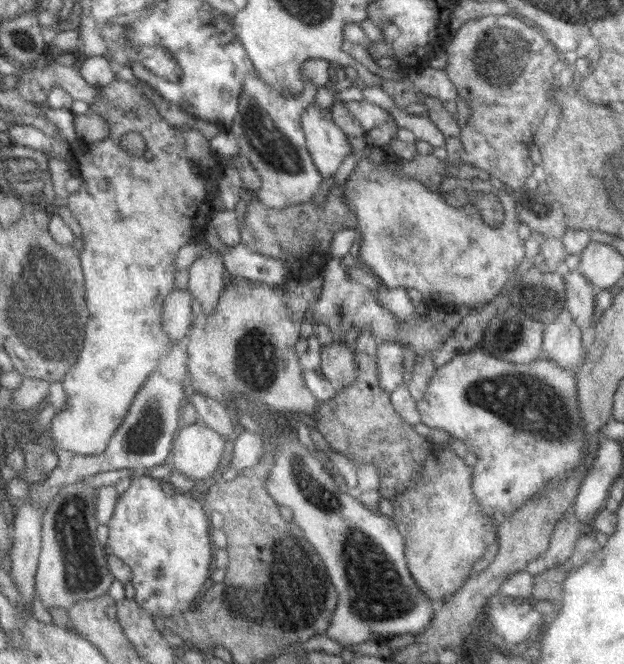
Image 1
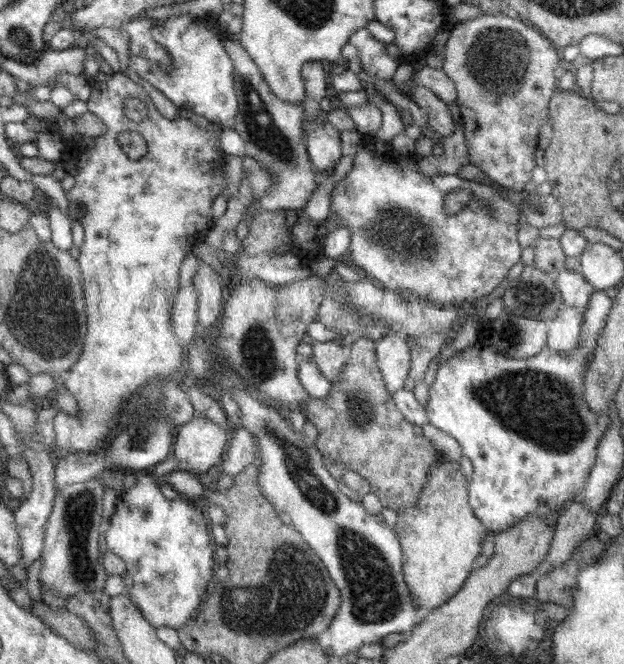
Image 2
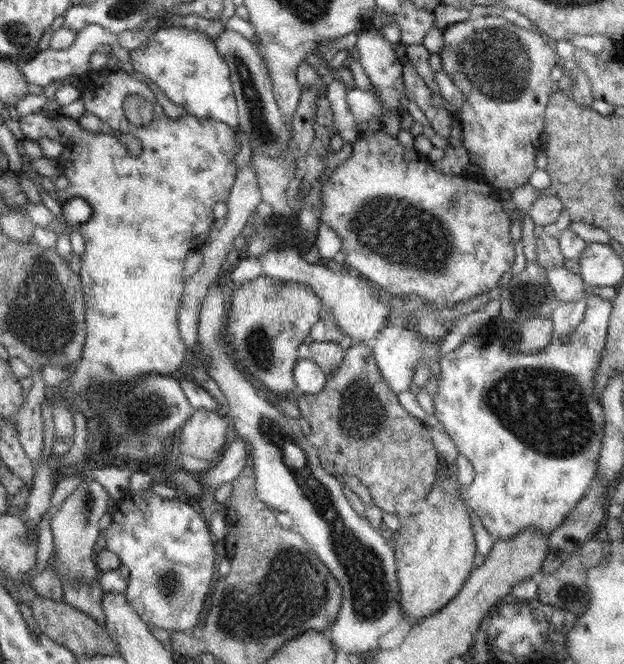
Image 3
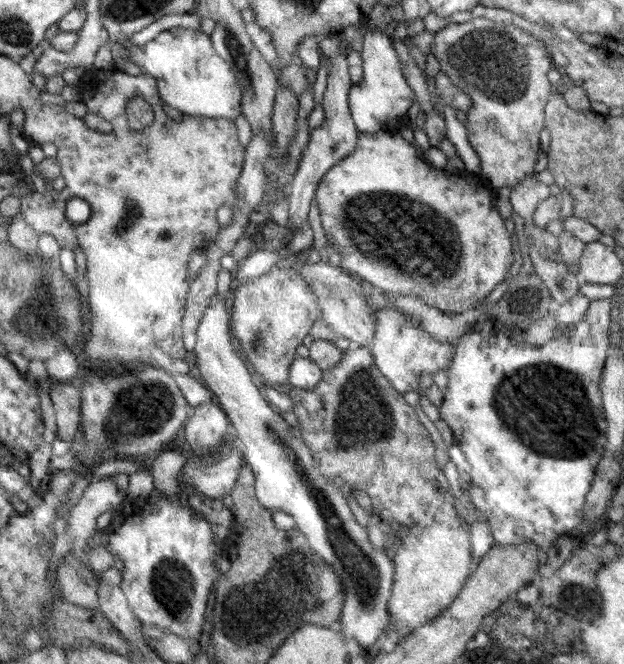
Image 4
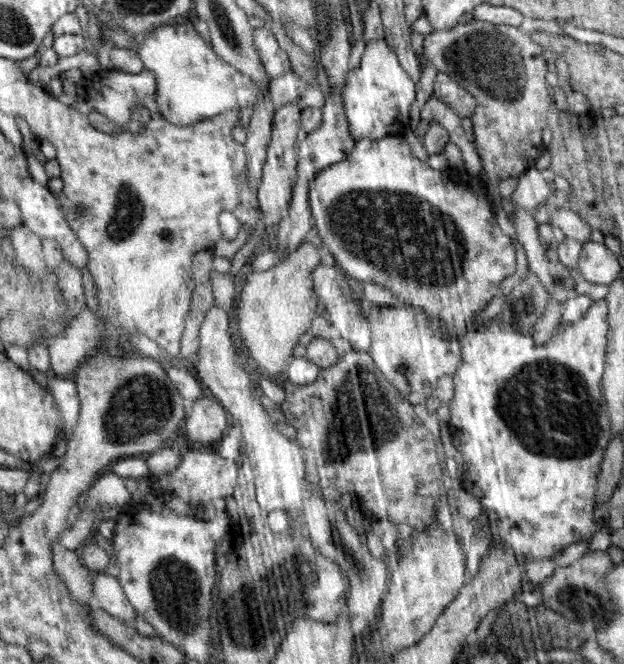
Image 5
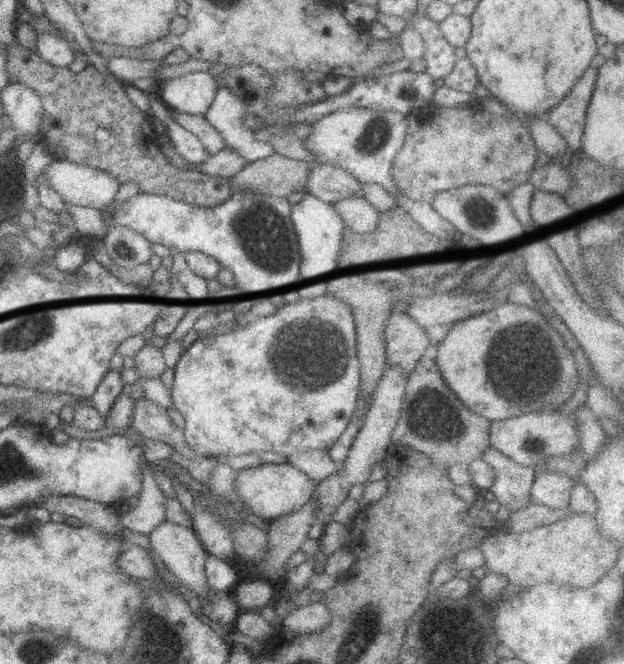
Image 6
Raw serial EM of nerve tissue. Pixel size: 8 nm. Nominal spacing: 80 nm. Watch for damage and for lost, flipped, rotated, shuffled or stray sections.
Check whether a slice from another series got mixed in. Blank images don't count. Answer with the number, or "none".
6

